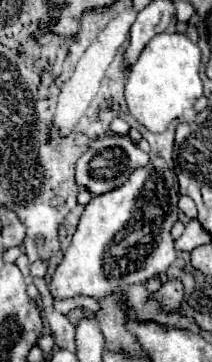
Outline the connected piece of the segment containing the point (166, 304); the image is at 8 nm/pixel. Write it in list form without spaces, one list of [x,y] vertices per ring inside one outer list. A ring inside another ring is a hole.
[[[170,279],[160,287],[160,291],[152,293],[150,299],[160,301],[162,311],[178,313],[182,309],[182,301],[184,301],[184,283],[180,279]]]

